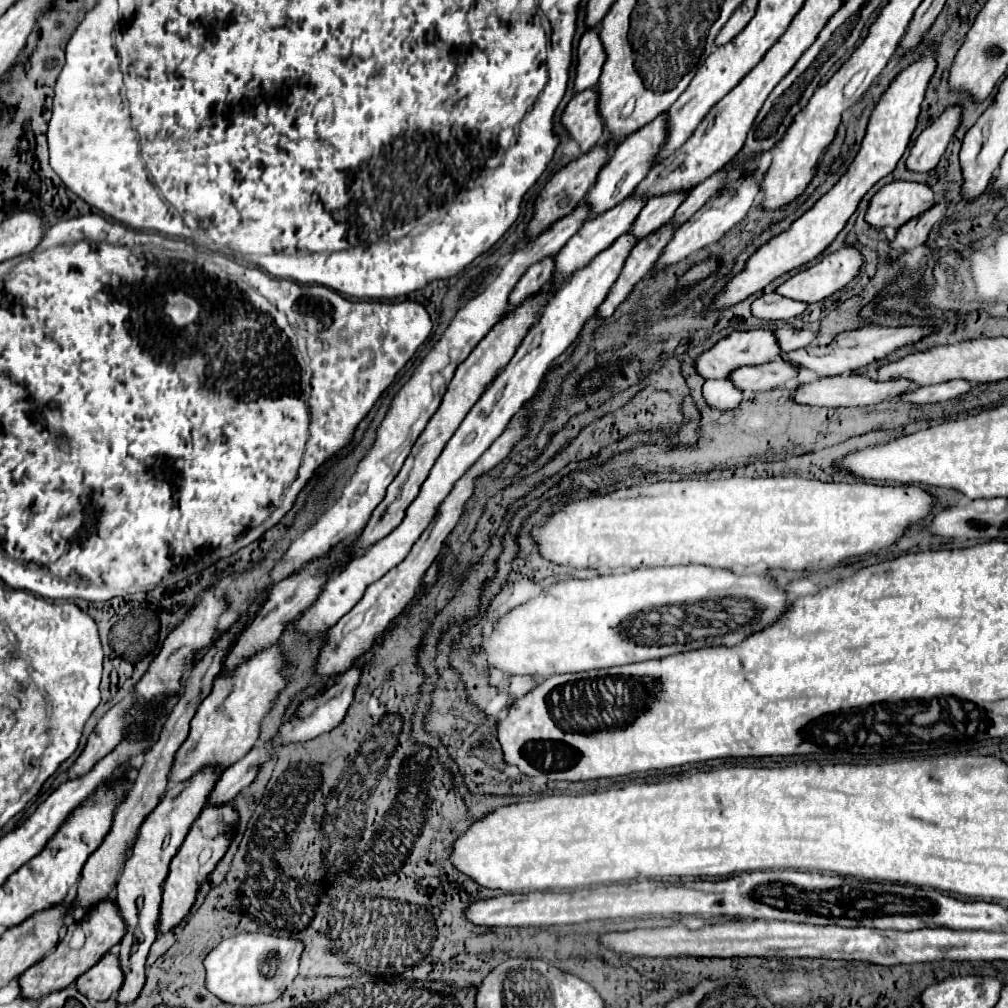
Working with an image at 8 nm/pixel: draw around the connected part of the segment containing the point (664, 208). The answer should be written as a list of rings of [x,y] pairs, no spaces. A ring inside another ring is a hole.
[[[661,195],[661,197],[649,199],[649,203],[637,215],[635,223],[629,227],[629,233],[637,241],[645,239],[647,235],[651,235],[659,227],[663,227],[667,223],[667,219],[671,219],[671,211],[675,211],[675,207],[679,207],[679,203],[683,199],[685,197],[679,197],[679,195],[677,197],[675,195]]]

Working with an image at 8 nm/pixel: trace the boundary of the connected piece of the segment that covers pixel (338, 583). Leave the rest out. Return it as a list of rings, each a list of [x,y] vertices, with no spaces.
[[[623,233],[607,251],[601,251],[587,267],[583,267],[583,271],[577,271],[577,275],[571,275],[571,279],[553,295],[553,299],[547,303],[545,311],[541,313],[537,325],[529,329],[523,343],[511,357],[511,363],[507,363],[507,367],[499,373],[499,377],[487,387],[487,391],[481,395],[475,407],[471,407],[471,411],[467,413],[459,429],[447,441],[443,453],[439,455],[433,469],[429,471],[429,477],[421,485],[421,491],[415,503],[411,503],[411,507],[407,509],[401,525],[395,531],[391,531],[385,539],[375,543],[371,549],[367,549],[363,557],[353,559],[351,565],[347,565],[339,575],[333,575],[333,579],[329,579],[319,599],[299,617],[297,625],[301,631],[323,633],[325,629],[333,627],[345,613],[349,613],[355,607],[355,603],[363,597],[363,591],[371,583],[381,579],[389,569],[393,569],[409,555],[413,543],[431,523],[437,511],[437,505],[447,497],[453,483],[479,459],[479,455],[483,455],[483,451],[495,441],[495,437],[499,437],[505,431],[511,415],[515,415],[515,411],[519,411],[519,407],[537,393],[541,377],[545,375],[549,363],[569,347],[569,343],[581,333],[585,321],[595,315],[595,309],[605,299],[611,283],[615,283],[615,279],[619,277],[619,271],[631,247],[635,247],[635,243],[637,241],[631,235]]]

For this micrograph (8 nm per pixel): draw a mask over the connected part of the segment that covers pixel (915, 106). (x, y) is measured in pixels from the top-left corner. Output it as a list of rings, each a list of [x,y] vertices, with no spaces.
[[[929,47],[929,51],[925,53],[925,57],[921,61],[917,61],[915,65],[901,71],[901,75],[893,81],[893,85],[885,91],[881,101],[875,105],[875,111],[871,113],[871,119],[869,119],[867,135],[861,143],[861,151],[857,153],[855,161],[849,165],[847,173],[839,179],[839,183],[827,195],[823,195],[807,213],[803,213],[785,233],[771,239],[747,261],[743,273],[735,275],[729,281],[729,285],[717,295],[717,299],[715,299],[717,309],[729,307],[733,303],[739,303],[739,301],[759,293],[761,289],[765,289],[765,285],[769,285],[779,275],[783,275],[799,265],[805,265],[823,253],[823,249],[837,237],[837,233],[845,227],[849,217],[857,211],[865,193],[879,179],[889,175],[895,169],[901,155],[905,153],[909,137],[917,123],[919,105],[923,101],[923,95],[925,95],[925,89],[927,89],[927,83],[929,83],[933,71],[935,71],[935,47]]]

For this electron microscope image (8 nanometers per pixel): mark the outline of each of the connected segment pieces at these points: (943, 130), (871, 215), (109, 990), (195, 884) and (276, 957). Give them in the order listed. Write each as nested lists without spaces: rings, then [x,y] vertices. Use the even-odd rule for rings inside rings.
[[[949,107],[931,127],[927,127],[915,141],[909,157],[907,157],[907,171],[925,173],[937,167],[941,155],[945,153],[947,143],[951,141],[957,125],[959,125],[961,107]]]
[[[895,181],[895,183],[889,183],[883,189],[879,189],[877,195],[871,199],[871,205],[867,211],[867,223],[877,227],[877,229],[883,229],[889,225],[899,229],[903,223],[907,223],[907,221],[923,215],[925,211],[929,211],[933,205],[935,205],[935,195],[927,185],[909,183],[909,181]]]
[[[111,953],[77,979],[77,989],[89,1001],[107,1001],[121,989],[121,985],[123,971],[119,967],[119,959]]]
[[[231,803],[203,807],[201,815],[191,825],[191,829],[189,829],[183,845],[179,847],[177,855],[171,859],[169,875],[167,875],[167,881],[165,881],[165,887],[163,887],[161,915],[159,915],[159,923],[157,923],[157,937],[173,931],[185,919],[185,915],[191,911],[199,887],[213,873],[217,863],[227,853],[231,839],[235,837],[233,827],[237,827],[237,823],[239,823],[239,813],[235,811],[235,807]]]
[[[239,933],[223,939],[207,957],[207,989],[231,1005],[259,1005],[277,999],[285,987],[299,975],[299,961],[305,945],[299,939],[265,935],[265,933]]]

